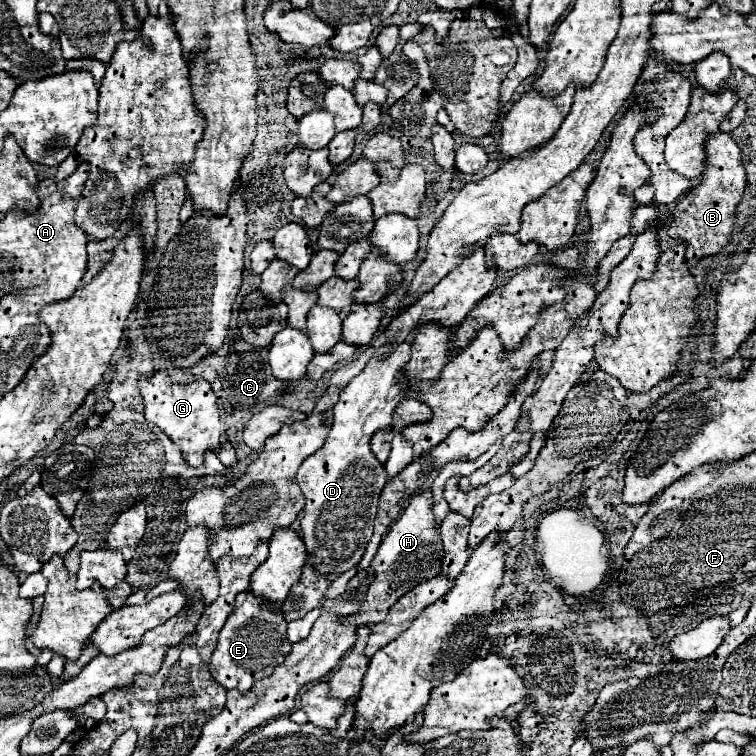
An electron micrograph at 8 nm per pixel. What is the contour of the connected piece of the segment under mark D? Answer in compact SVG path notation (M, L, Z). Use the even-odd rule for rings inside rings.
M409 341L385 343L377 349L365 369L341 391L341 397L333 407L333 425L325 445L309 455L299 467L297 483L307 499L305 517L301 519L307 561L301 579L291 589L307 589L307 593L291 593L285 603L305 603L305 613L319 605L325 591L339 575L361 561L363 549L367 547L367 541L371 541L377 499L389 477L385 467L373 457L369 441L375 431L385 429L391 423L393 409L405 399L409 385L407 377L403 377L403 365L409 361L409 349Z

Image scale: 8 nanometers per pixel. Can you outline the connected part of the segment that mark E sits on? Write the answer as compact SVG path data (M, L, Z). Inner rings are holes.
M251 591L239 593L239 597L235 599L233 613L227 617L223 629L219 631L217 647L209 661L211 675L225 689L237 689L247 693L257 679L271 675L273 667L283 663L285 655L291 649L285 631L287 631L287 623L277 607L261 601Z

